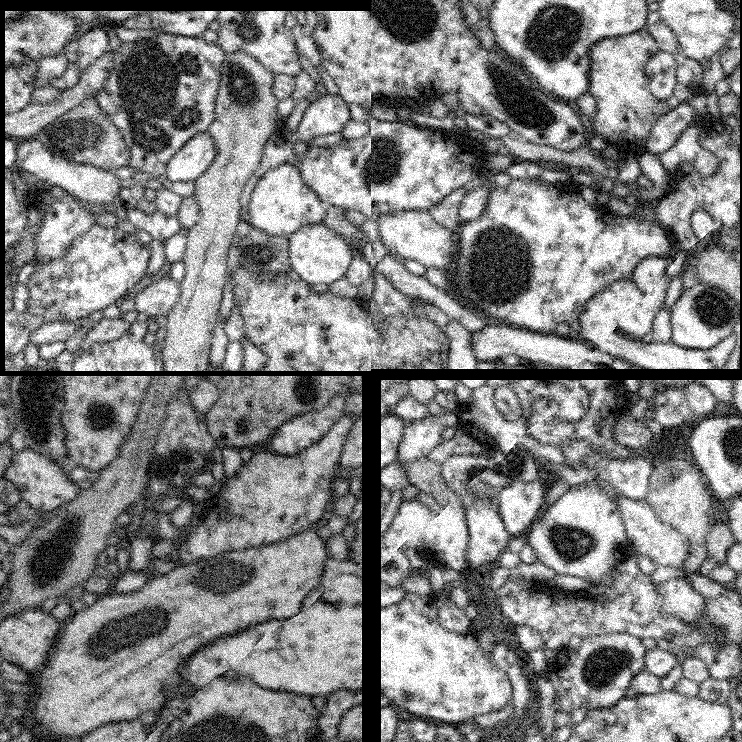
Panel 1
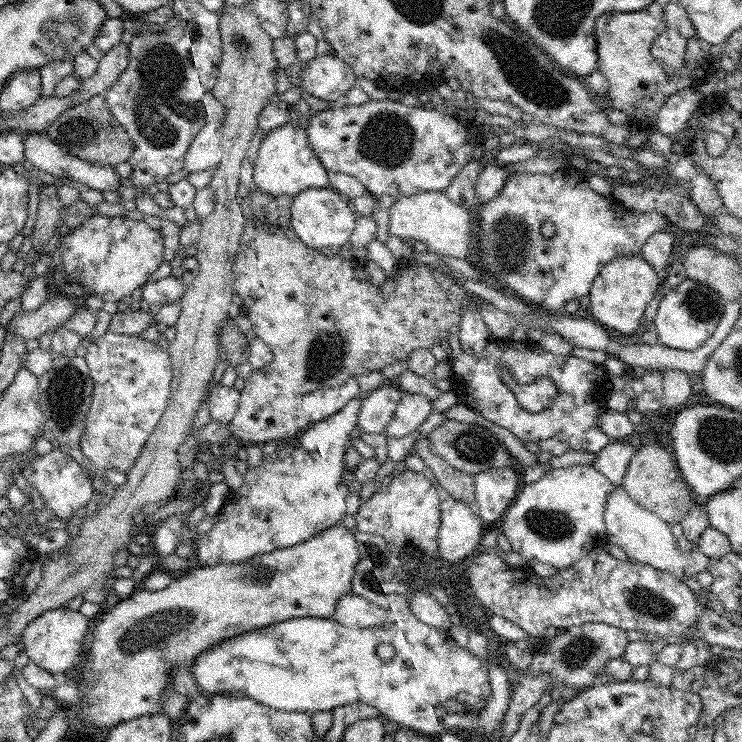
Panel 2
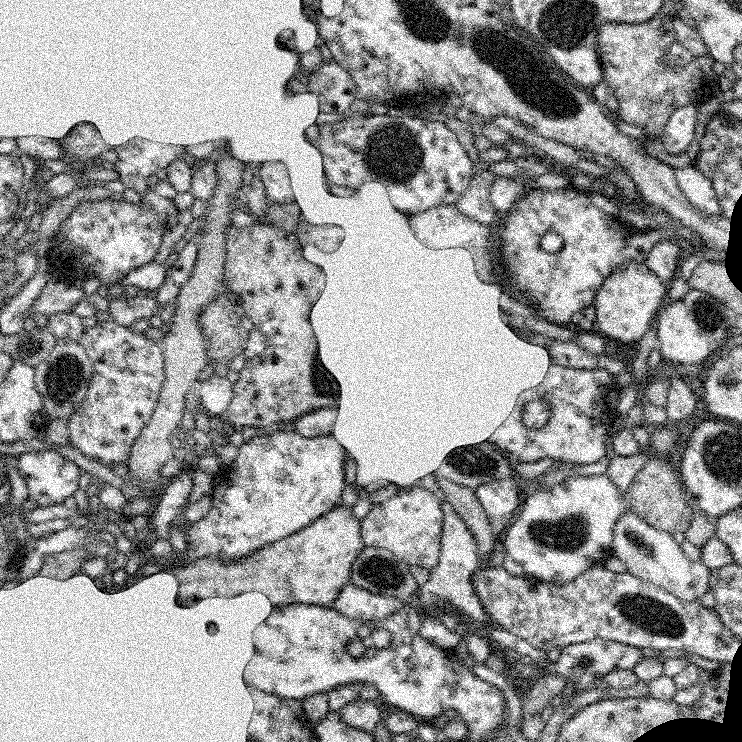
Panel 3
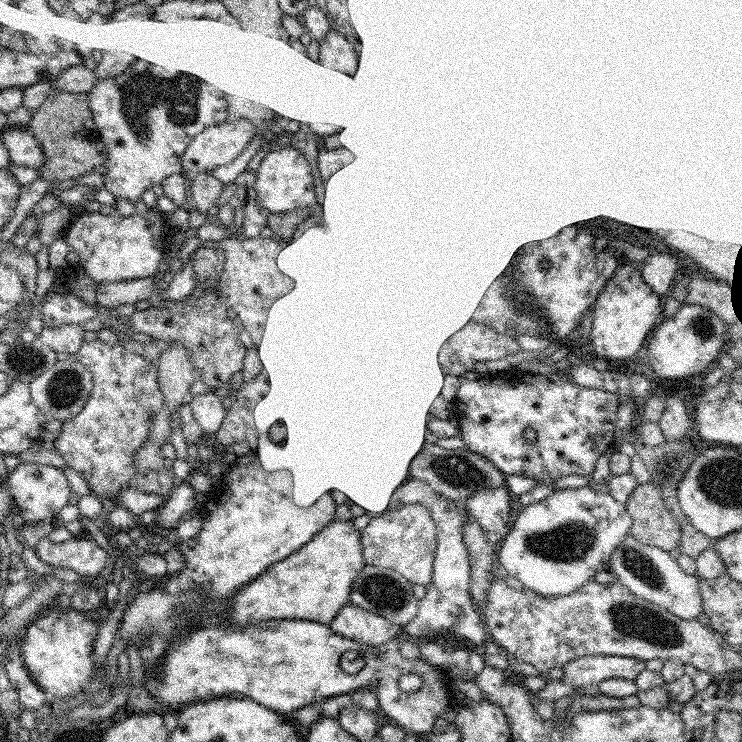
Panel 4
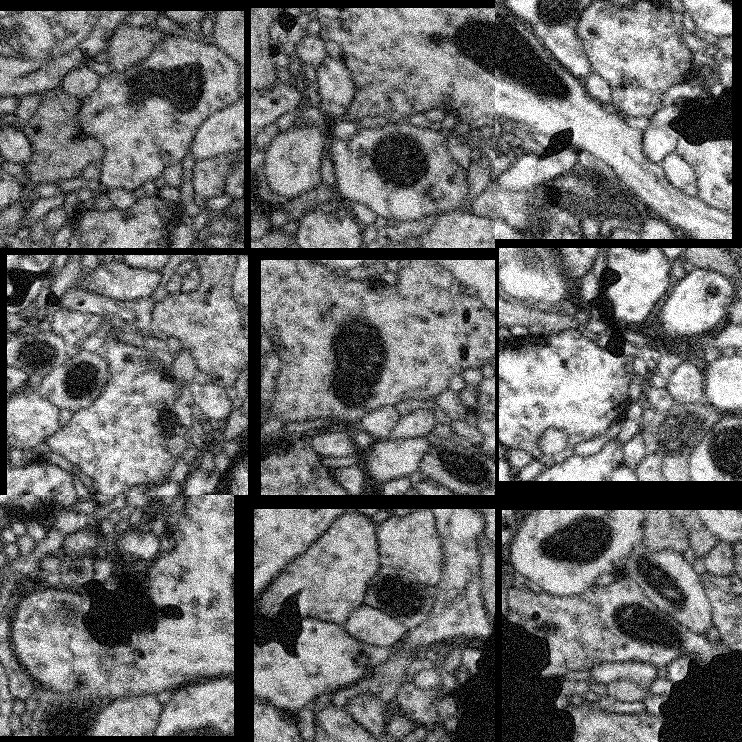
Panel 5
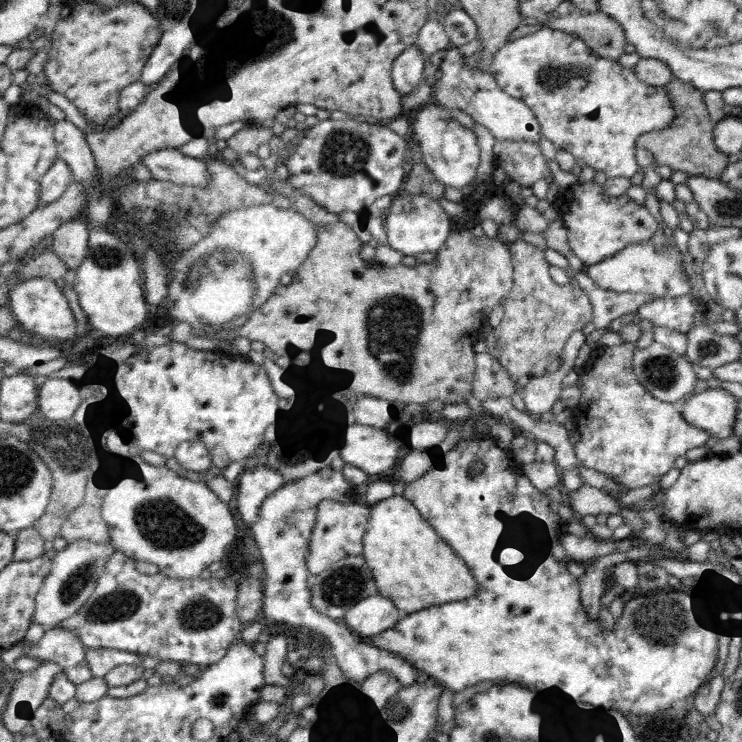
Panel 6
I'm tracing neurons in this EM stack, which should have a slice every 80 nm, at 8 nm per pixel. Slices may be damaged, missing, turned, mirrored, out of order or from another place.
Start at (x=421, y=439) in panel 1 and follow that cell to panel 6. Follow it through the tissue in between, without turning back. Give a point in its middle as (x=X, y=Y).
(x=372, y=450)

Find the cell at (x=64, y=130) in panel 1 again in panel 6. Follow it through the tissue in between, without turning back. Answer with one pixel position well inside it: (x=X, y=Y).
(x=686, y=145)

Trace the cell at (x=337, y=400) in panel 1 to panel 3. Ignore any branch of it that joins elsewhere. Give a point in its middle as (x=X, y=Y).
(x=325, y=421)

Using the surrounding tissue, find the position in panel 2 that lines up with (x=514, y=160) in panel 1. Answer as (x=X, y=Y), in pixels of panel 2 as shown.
(x=522, y=139)

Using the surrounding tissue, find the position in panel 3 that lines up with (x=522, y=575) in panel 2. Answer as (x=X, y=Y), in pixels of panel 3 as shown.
(x=527, y=589)

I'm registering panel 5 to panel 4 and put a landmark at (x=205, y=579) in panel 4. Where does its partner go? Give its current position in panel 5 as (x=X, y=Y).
(x=196, y=557)

